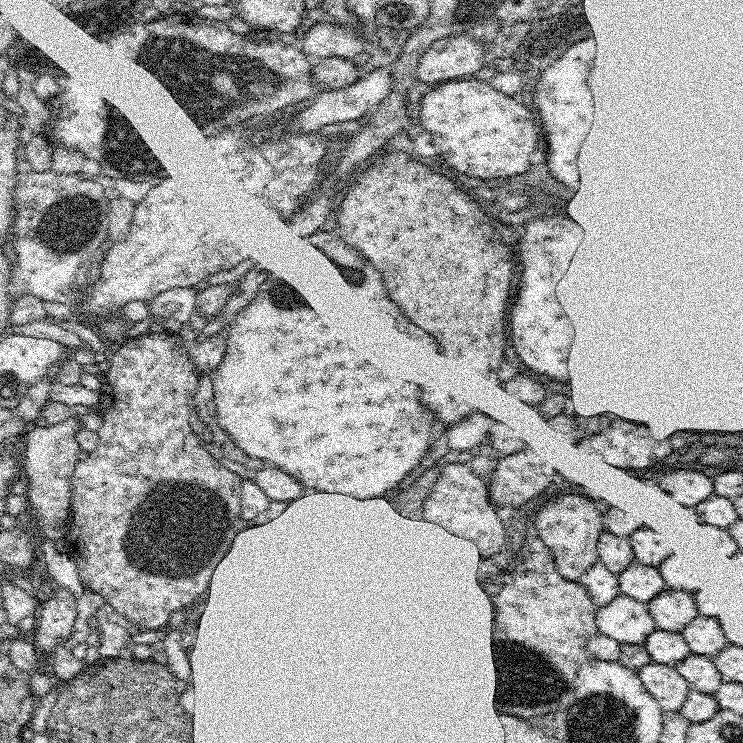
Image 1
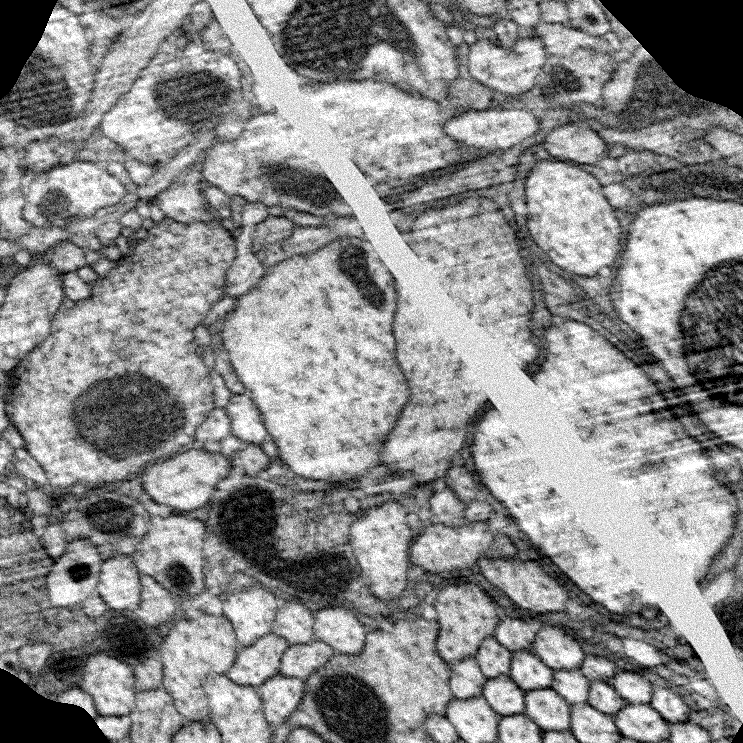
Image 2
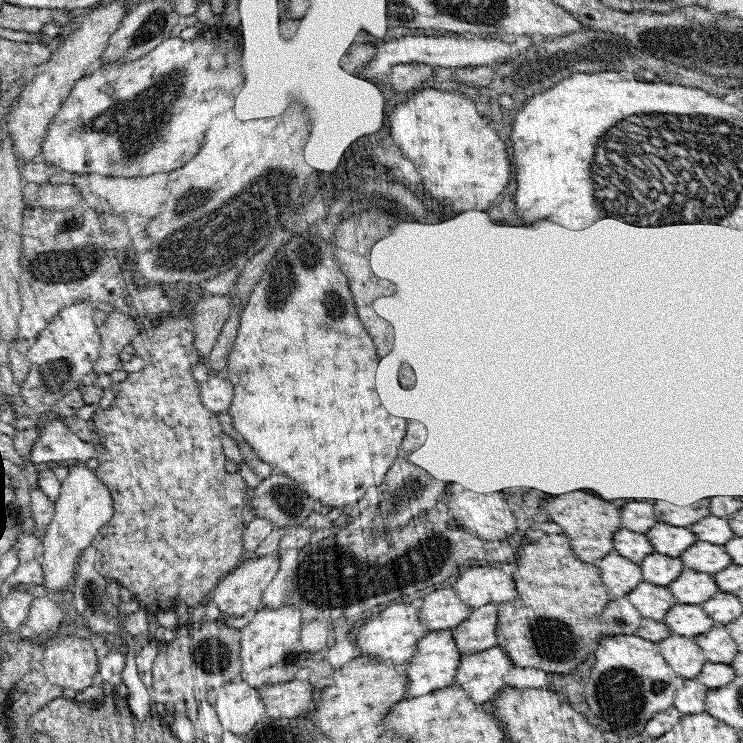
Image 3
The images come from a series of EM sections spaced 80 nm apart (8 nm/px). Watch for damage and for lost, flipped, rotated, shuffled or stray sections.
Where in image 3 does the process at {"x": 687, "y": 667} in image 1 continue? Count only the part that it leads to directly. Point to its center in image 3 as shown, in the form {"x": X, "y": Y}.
{"x": 720, "y": 648}

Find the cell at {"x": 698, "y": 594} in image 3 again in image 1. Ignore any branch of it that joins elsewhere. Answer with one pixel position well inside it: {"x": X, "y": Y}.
{"x": 672, "y": 610}

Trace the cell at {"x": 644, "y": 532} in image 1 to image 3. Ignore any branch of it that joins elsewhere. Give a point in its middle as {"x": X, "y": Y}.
{"x": 670, "y": 540}

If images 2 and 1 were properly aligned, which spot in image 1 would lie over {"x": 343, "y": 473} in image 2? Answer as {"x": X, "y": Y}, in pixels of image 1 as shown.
{"x": 390, "y": 478}

